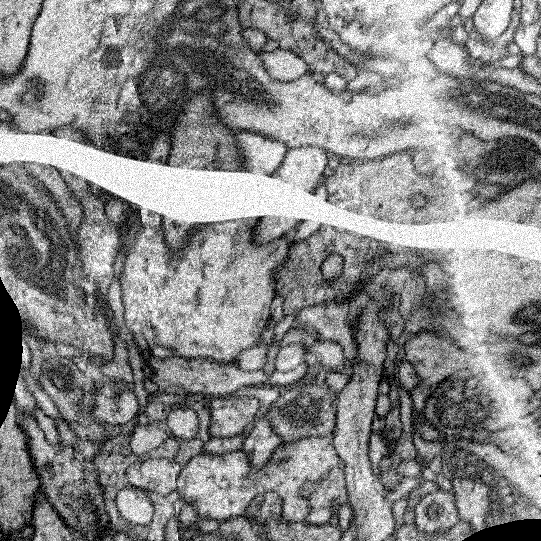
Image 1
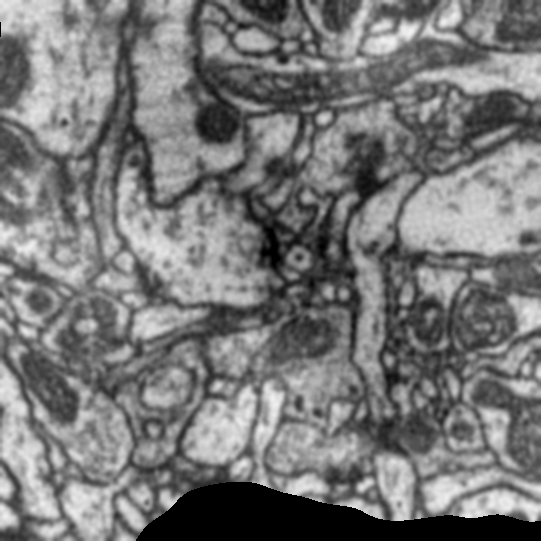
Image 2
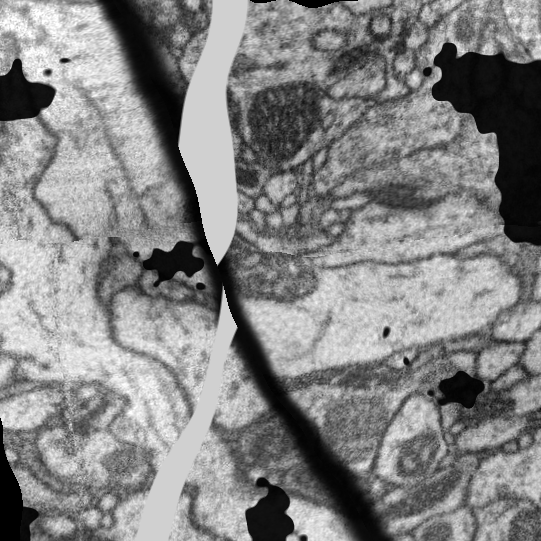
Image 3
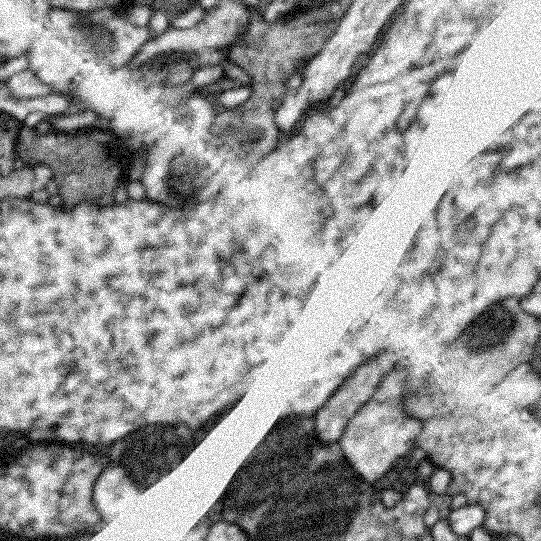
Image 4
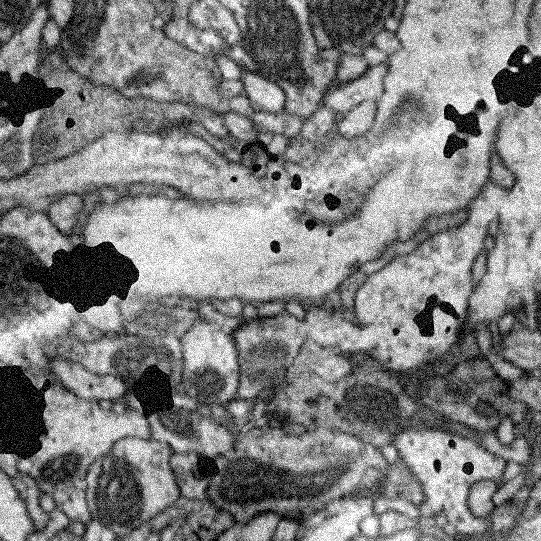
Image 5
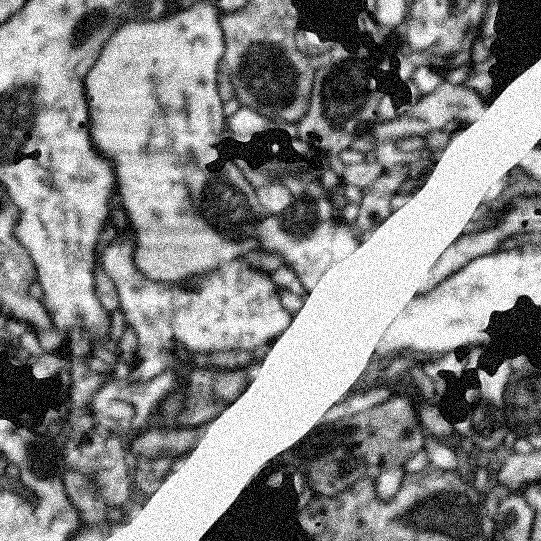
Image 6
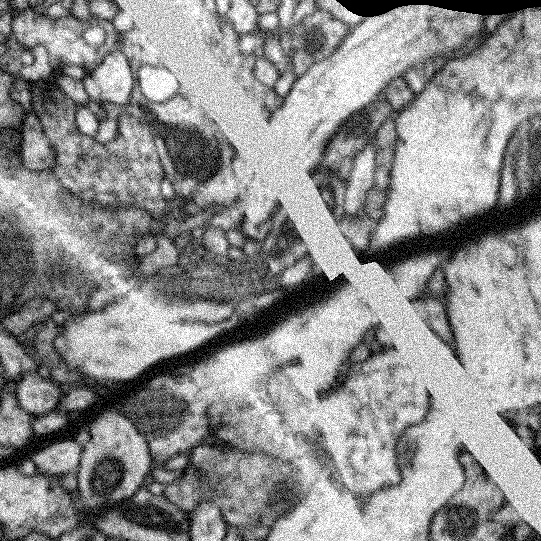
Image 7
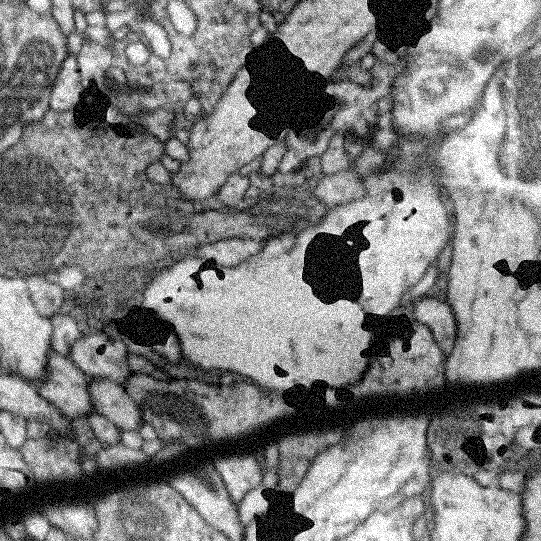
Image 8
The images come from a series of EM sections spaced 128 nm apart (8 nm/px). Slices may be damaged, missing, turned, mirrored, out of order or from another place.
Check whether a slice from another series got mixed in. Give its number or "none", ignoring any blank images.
4

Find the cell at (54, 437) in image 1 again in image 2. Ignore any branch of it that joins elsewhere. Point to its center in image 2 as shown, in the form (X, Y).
(26, 332)

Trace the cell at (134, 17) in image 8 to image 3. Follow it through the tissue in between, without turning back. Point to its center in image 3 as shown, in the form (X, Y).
(381, 26)

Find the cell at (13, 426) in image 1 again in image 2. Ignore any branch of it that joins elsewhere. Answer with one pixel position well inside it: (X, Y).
(24, 452)

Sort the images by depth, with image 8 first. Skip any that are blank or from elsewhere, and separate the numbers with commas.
8, 7, 3, 5, 6, 2, 1

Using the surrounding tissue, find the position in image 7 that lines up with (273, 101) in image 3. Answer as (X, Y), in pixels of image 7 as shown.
(203, 140)

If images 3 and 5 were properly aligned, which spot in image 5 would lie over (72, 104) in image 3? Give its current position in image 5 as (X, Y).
(493, 24)

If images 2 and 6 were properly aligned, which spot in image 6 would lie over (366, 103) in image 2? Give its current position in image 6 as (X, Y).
(389, 145)

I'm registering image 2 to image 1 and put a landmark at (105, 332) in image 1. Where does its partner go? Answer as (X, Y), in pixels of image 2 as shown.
(100, 256)

